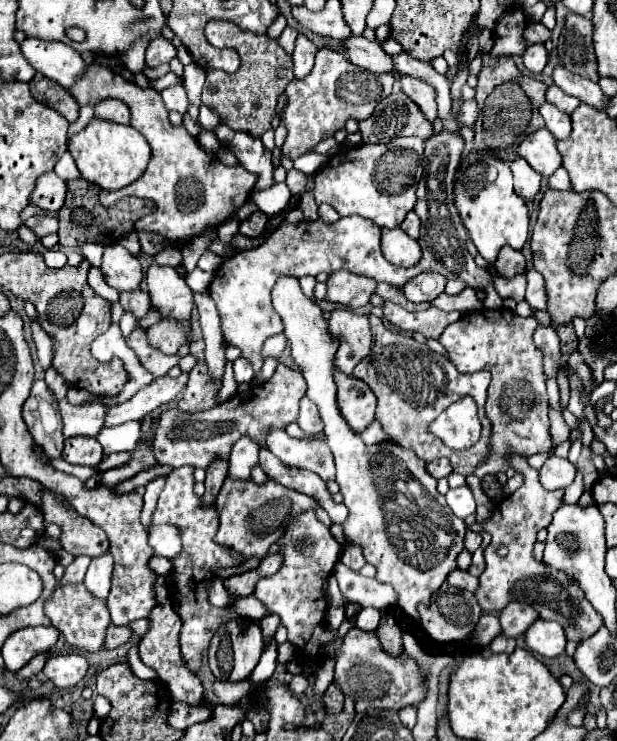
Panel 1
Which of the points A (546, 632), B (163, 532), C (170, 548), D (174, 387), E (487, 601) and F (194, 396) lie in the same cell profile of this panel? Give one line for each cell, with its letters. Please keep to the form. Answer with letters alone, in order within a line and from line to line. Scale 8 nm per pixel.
A
B C
D
E
F

